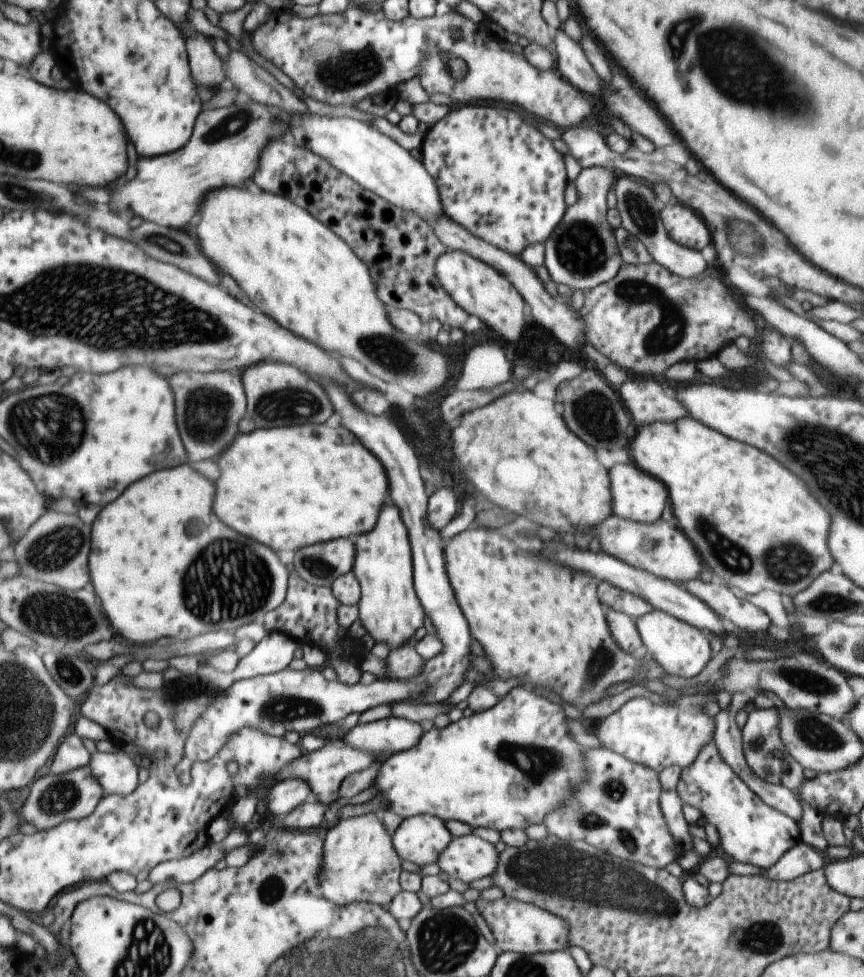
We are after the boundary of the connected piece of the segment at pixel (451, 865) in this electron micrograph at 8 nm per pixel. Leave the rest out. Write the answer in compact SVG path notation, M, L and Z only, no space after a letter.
M472 833L454 837L436 864L448 878L475 882L490 877L498 868L500 853L493 846Z

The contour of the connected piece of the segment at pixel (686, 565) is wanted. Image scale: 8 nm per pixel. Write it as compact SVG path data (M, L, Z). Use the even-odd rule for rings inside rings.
M612 514L605 521L599 522L599 526L595 526L595 538L599 538L605 553L629 566L678 585L697 580L697 574L701 570L693 543L685 535L667 526L667 521L661 518L651 523L638 523Z

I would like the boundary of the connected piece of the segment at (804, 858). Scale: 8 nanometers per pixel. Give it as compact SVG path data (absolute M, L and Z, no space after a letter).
M803 841L793 845L771 868L767 867L761 872L761 877L766 880L794 879L799 873L813 871L817 866L815 849Z

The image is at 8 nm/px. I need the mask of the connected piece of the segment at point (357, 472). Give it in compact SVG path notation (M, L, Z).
M307 424L307 426L288 426L287 428L261 428L255 430L251 434L240 433L241 436L231 444L229 450L225 450L219 460L219 468L221 468L221 476L215 481L218 487L218 493L215 495L215 514L219 514L219 518L223 518L223 522L227 522L227 526L239 530L241 534L255 538L257 542L263 542L265 546L271 546L277 552L283 550L297 550L309 544L323 544L327 540L333 538L341 538L341 536L355 536L359 532L367 532L373 528L379 506L383 504L383 498L387 494L387 480L383 474L383 468L379 466L379 462L357 442L357 438L345 430L343 436L343 426L341 428L331 428L327 424Z

